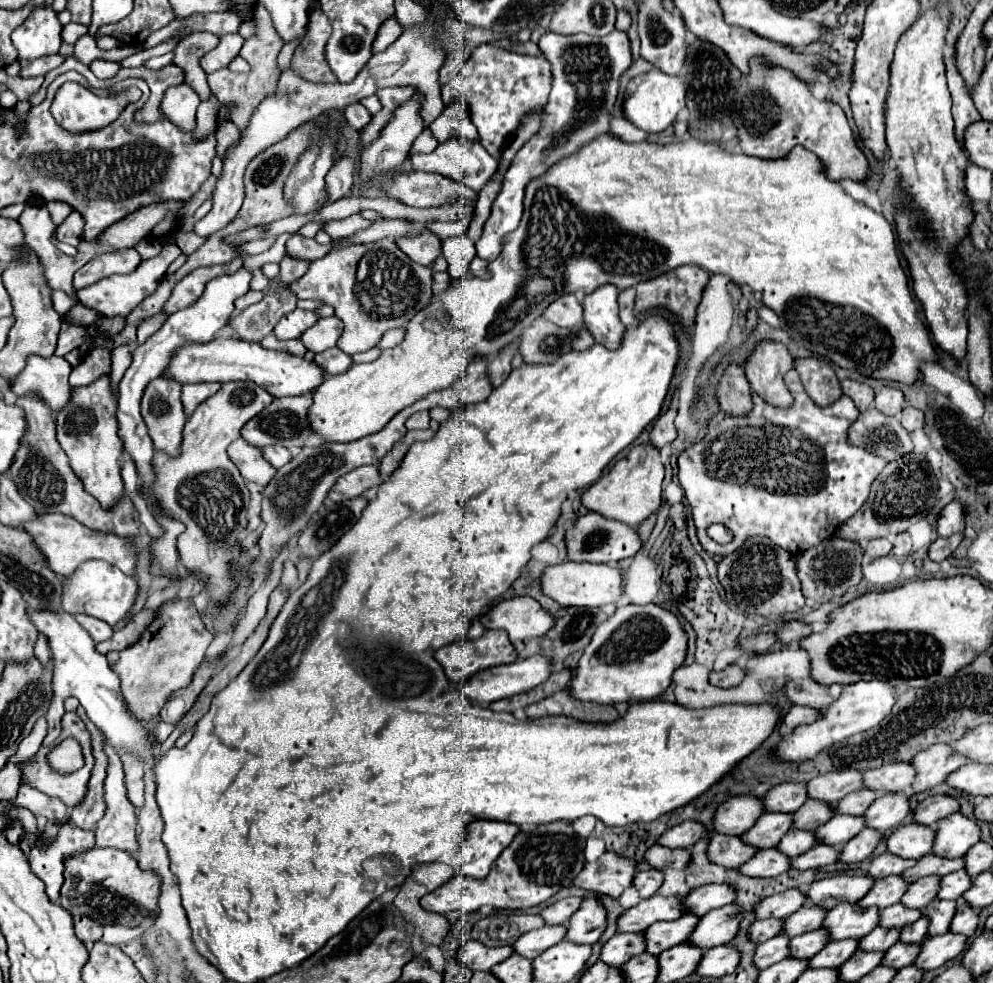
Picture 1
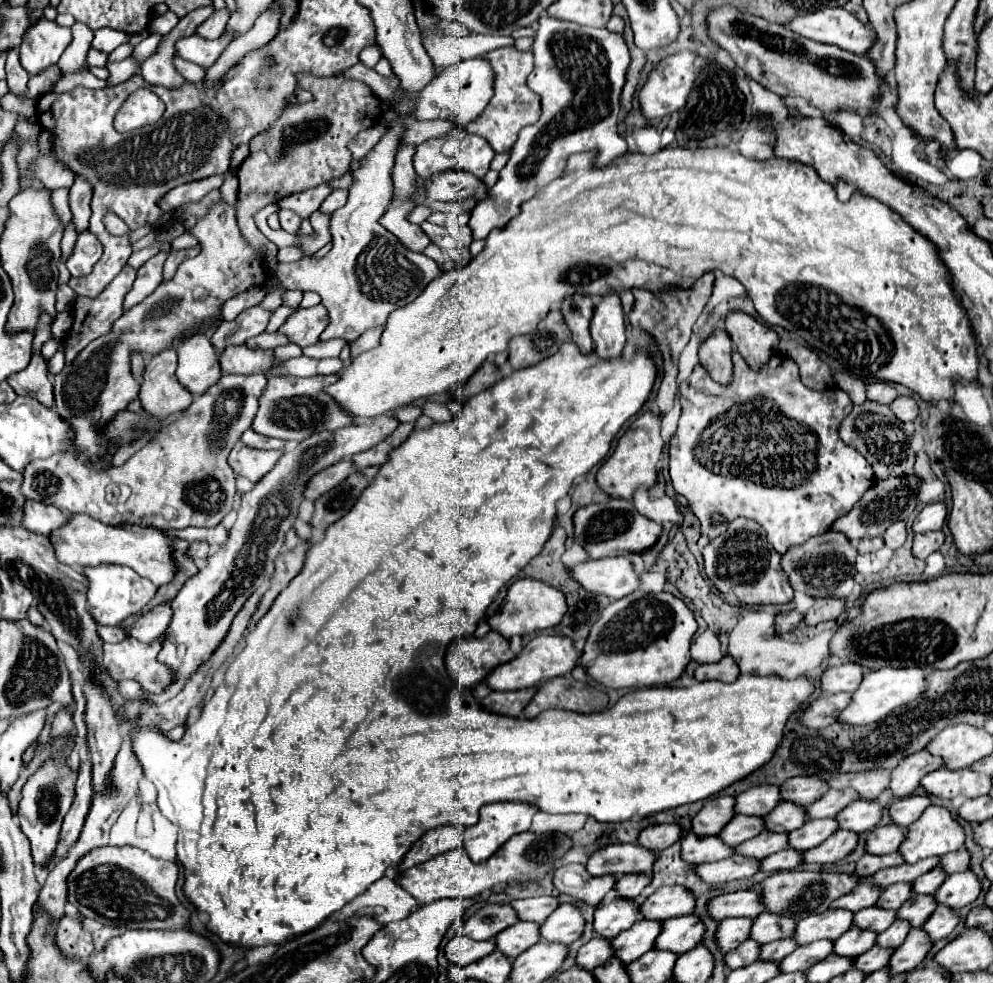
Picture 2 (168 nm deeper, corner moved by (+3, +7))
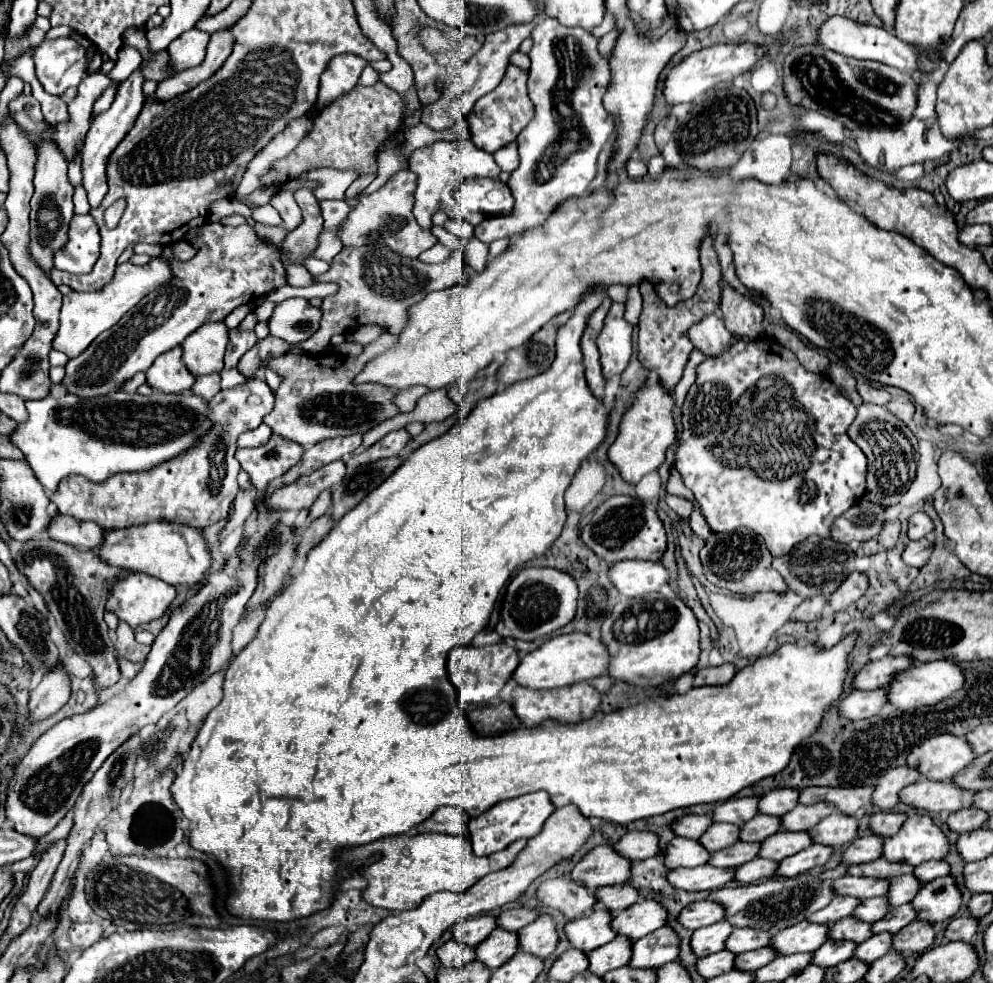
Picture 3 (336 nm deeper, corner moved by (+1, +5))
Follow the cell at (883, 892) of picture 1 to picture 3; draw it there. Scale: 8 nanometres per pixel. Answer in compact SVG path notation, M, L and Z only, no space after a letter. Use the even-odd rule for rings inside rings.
M834 895L832 901L830 901L824 909L812 913L812 915L808 917L808 921L810 921L810 923L820 923L820 925L832 925L832 923L836 923L838 919L850 917L850 915L852 915L852 909L856 909L858 903L860 903L860 901L856 901L854 897L836 897L836 895Z

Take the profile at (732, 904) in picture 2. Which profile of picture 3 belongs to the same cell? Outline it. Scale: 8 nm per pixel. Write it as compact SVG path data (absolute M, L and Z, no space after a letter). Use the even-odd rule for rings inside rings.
M710 899L692 903L692 905L684 907L678 915L678 923L684 925L686 929L690 929L690 931L712 925L712 923L718 923L722 919L724 919L724 909Z

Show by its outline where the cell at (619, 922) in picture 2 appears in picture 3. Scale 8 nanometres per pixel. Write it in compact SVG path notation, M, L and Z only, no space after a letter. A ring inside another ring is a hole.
M604 909L594 910L590 915L572 919L566 923L564 933L570 941L570 947L578 949L578 951L588 951L588 949L596 949L608 941L612 941L612 929L608 929L608 917L612 917L610 913L604 913Z

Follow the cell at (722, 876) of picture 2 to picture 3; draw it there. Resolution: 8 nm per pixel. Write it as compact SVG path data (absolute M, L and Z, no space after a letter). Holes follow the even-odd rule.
M700 865L692 869L670 869L666 879L672 887L684 891L714 891L732 883L732 869L716 869L712 865Z

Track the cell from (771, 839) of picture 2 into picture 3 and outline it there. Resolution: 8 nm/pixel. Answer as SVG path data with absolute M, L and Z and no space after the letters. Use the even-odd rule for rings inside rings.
M738 841L736 845L728 847L728 849L720 849L716 853L710 855L708 859L708 865L712 867L736 867L736 865L742 865L746 861L752 861L756 857L756 849L760 847L760 843L744 843L744 841Z

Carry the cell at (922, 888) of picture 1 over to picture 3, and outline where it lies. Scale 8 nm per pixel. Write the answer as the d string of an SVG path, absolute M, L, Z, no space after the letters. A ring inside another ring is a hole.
M872 897L868 901L862 901L852 917L856 917L858 921L864 921L864 923L872 923L872 921L878 921L880 917L884 917L884 913L888 913L888 899L886 897Z

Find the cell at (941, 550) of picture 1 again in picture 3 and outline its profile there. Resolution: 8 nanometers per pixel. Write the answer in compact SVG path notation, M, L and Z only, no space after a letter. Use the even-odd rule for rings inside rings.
M920 539L920 541L908 541L904 551L902 551L902 561L912 565L912 567L922 567L930 553L932 553L932 541L930 539Z

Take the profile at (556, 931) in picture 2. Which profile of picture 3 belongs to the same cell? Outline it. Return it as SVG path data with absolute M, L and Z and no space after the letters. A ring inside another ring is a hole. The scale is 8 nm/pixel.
M548 915L538 917L530 925L522 927L518 931L518 941L520 941L520 951L530 953L534 957L548 957L558 943L558 933L554 929L554 921Z

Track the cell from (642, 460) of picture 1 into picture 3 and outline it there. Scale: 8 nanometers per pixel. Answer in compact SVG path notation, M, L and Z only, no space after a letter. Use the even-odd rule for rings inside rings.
M662 383L654 385L644 385L638 389L634 403L626 409L620 421L620 433L616 441L608 449L608 459L620 469L620 475L628 483L638 483L644 475L656 471L666 455L666 449L674 443L676 439L676 427L670 415L670 409L674 405L672 393Z

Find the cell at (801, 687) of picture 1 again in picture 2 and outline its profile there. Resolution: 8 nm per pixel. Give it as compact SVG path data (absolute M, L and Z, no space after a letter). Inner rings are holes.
M846 663L846 665L838 665L838 667L828 667L822 673L820 679L820 689L824 693L854 693L858 683L862 681L862 675L866 673L866 669L858 667L856 663Z

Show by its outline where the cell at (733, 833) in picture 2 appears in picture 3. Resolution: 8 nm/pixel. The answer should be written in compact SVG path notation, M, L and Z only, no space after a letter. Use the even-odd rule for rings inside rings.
M712 823L698 841L700 841L700 845L706 851L714 853L718 849L726 849L728 845L734 845L738 841L738 833L740 833L738 825L732 825L732 823Z

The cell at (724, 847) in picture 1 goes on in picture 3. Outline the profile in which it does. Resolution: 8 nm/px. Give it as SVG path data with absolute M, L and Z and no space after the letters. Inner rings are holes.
M674 837L664 849L664 865L668 869L704 865L708 857L710 853L704 851L698 841L688 841L686 837Z

